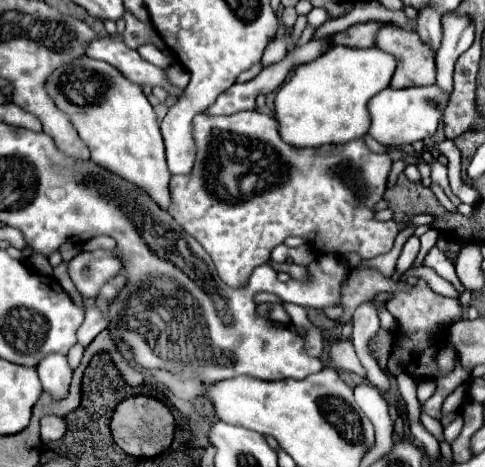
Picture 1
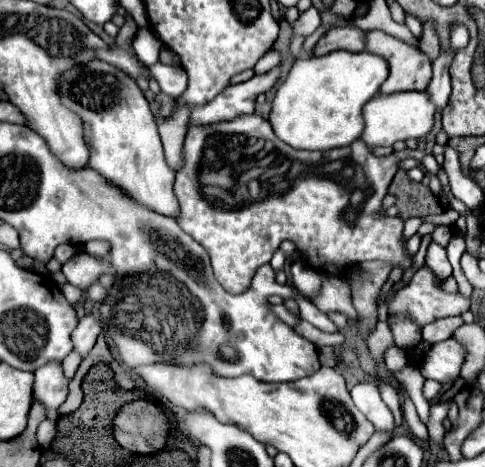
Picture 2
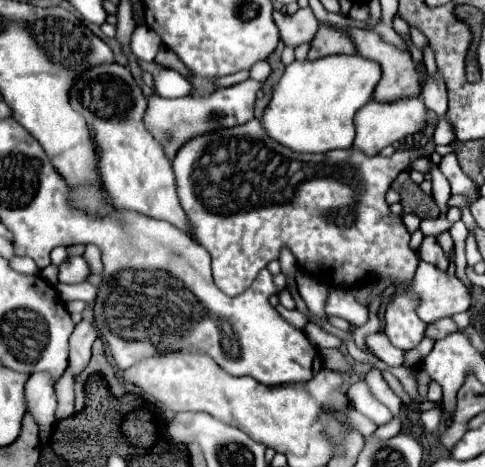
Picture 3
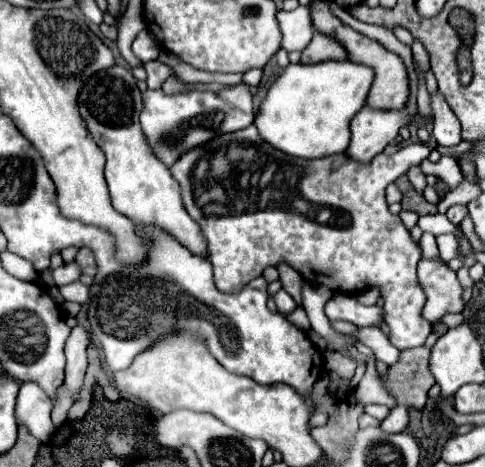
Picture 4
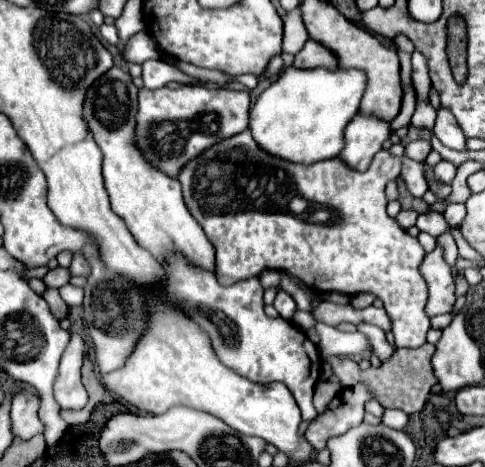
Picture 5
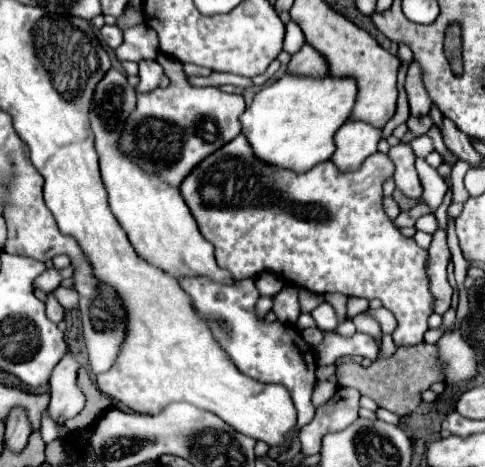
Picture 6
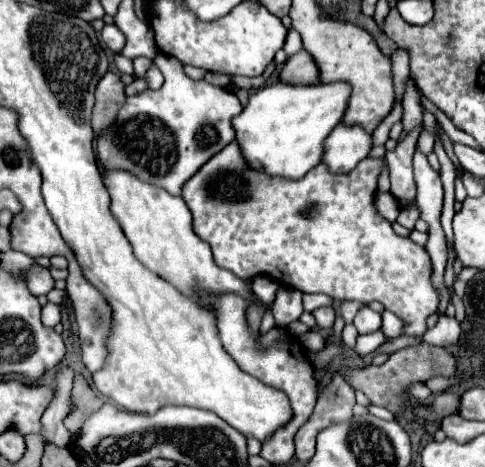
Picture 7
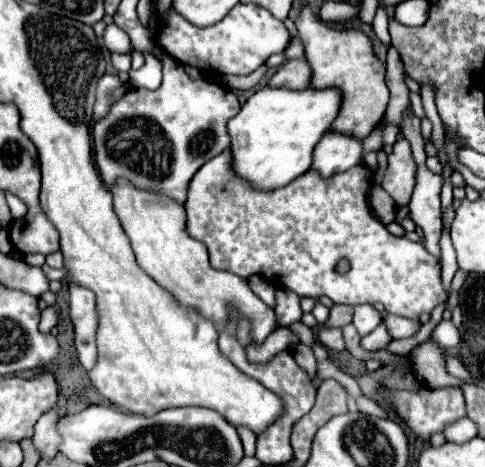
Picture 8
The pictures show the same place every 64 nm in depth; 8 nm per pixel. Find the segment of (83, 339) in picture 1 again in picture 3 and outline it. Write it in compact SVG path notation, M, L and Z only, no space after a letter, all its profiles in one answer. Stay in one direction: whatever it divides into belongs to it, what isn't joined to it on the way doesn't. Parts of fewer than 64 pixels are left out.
M82 320L80 324L76 324L70 336L70 356L68 356L68 364L74 378L80 376L80 372L90 362L90 348L94 340L96 340L96 328L90 322Z

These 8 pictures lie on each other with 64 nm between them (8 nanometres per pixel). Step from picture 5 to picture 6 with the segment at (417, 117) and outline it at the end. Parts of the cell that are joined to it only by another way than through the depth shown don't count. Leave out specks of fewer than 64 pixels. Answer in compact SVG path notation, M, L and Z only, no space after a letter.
M430 116L410 118L406 124L408 124L408 130L410 130L414 136L420 136L420 134L426 134L426 132L428 132L428 128L432 126L432 118L430 118Z

